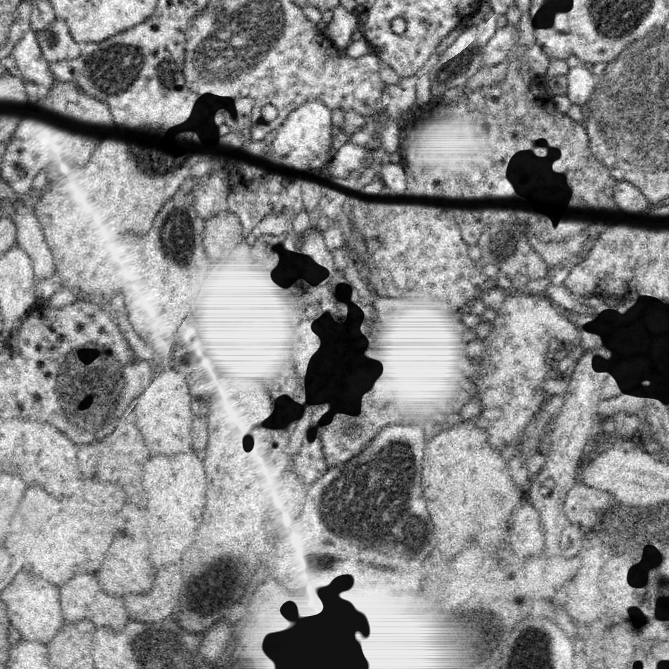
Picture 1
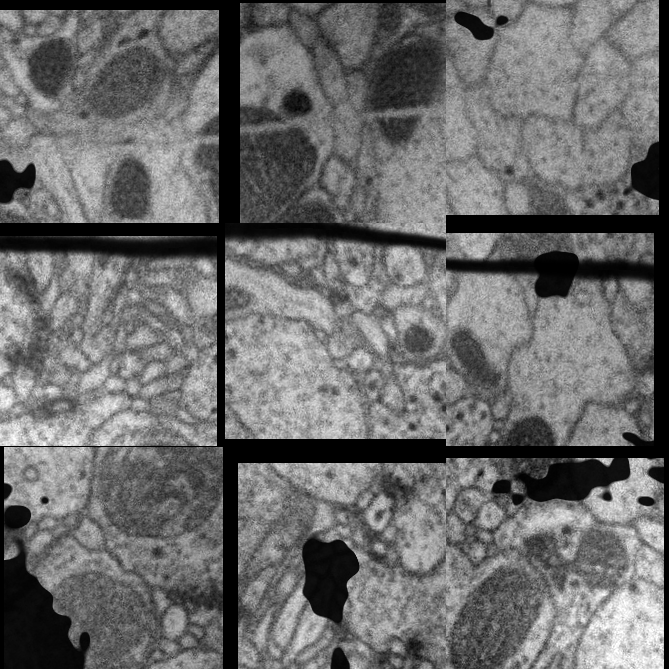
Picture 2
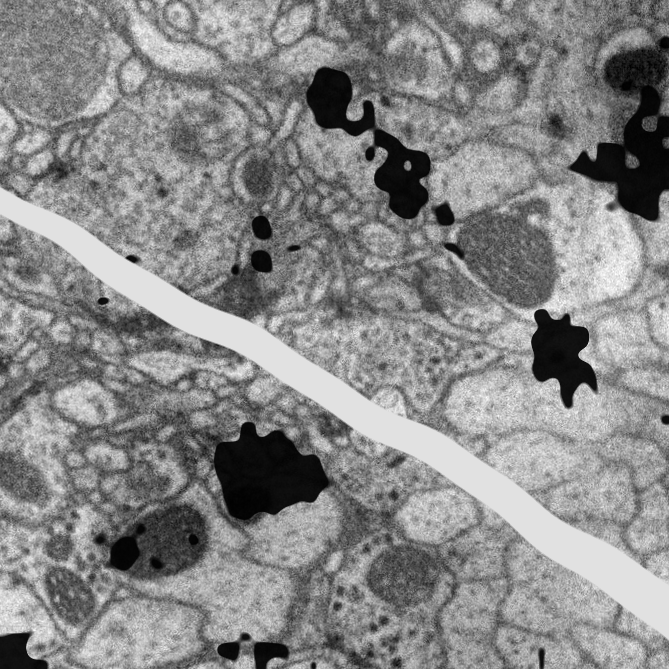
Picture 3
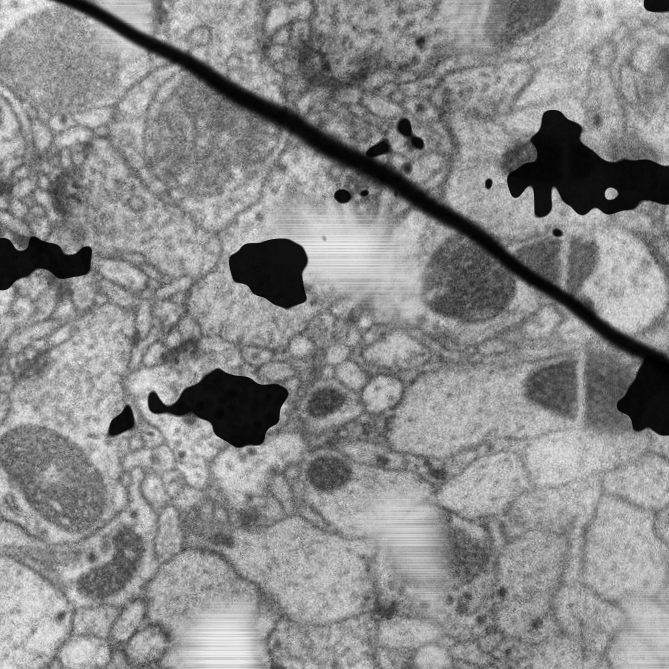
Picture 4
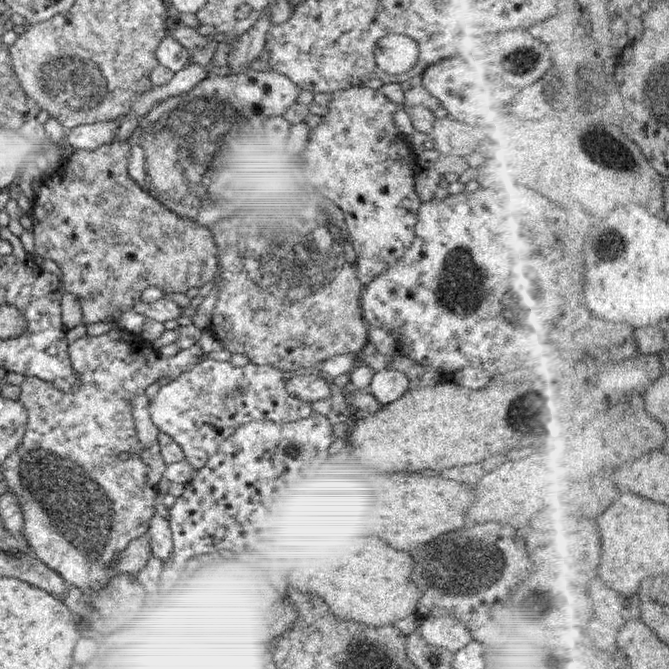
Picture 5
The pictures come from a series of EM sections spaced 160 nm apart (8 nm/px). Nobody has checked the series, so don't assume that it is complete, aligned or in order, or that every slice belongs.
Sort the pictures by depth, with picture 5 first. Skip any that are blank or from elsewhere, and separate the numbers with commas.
5, 4, 2, 1, 3

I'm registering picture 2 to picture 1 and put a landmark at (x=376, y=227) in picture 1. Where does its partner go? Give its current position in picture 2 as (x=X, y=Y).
(x=323, y=398)

